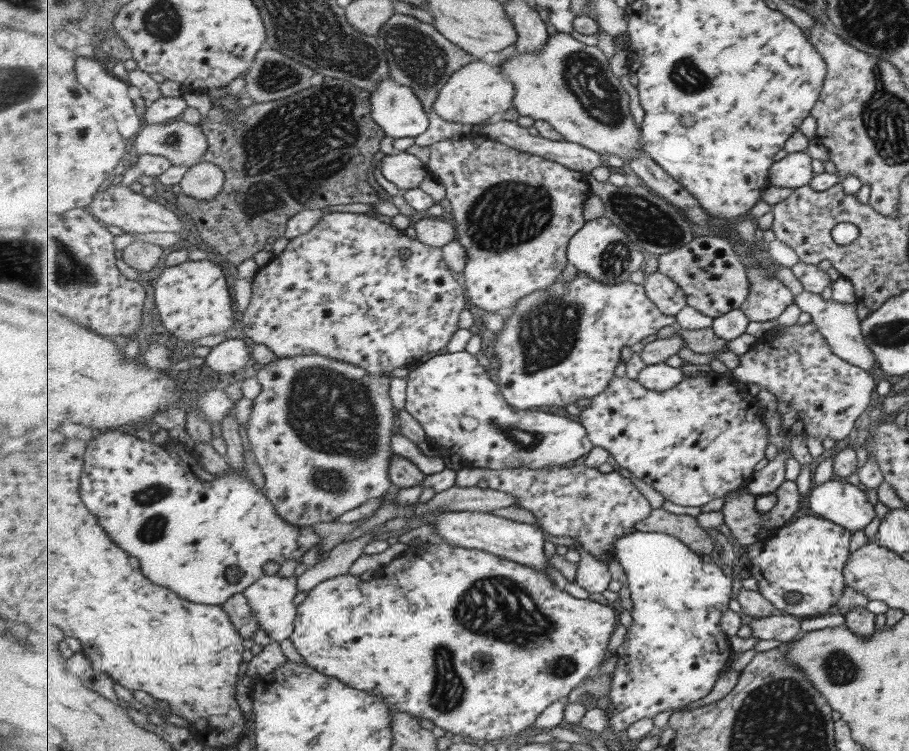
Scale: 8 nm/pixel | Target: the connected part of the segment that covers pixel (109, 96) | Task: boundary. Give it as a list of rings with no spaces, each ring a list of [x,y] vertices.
[[[77,58],[75,69],[80,84],[85,85],[93,96],[104,103],[126,139],[140,132],[143,123],[137,109],[135,110],[130,84],[126,79],[109,76],[105,68],[91,58]]]

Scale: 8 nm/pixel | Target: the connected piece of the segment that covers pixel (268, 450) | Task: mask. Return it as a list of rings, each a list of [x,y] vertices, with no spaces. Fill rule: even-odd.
[[[321,355],[278,358],[256,375],[263,385],[247,425],[251,450],[266,478],[265,493],[279,516],[298,526],[331,522],[341,514],[382,498],[393,490],[389,469],[395,419],[389,396],[391,380],[371,375],[357,365],[335,361]]]

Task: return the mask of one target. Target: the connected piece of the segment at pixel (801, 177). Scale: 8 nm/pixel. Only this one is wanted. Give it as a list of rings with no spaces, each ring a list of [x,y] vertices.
[[[807,151],[788,154],[770,168],[771,184],[783,188],[798,189],[808,184],[814,173]]]

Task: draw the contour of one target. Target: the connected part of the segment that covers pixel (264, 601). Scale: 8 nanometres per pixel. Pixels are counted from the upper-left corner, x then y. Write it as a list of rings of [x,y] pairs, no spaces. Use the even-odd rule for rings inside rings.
[[[274,573],[260,576],[255,583],[242,592],[249,599],[252,610],[256,612],[259,628],[268,632],[268,636],[273,642],[283,642],[283,640],[291,639],[296,630],[298,605],[295,604],[295,596],[299,591],[298,577],[292,575],[285,578],[279,573]]]

